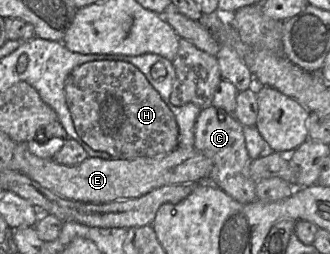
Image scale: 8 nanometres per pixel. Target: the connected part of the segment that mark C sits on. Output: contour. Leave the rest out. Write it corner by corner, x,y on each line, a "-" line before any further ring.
213,105
201,109
194,126
194,147
212,161
212,170
207,178
211,184
240,203
257,200
256,182
249,177
252,159
246,149
243,125
234,116

